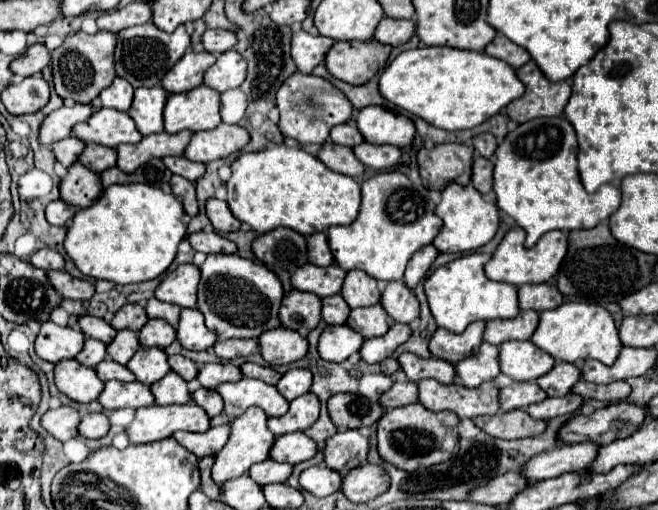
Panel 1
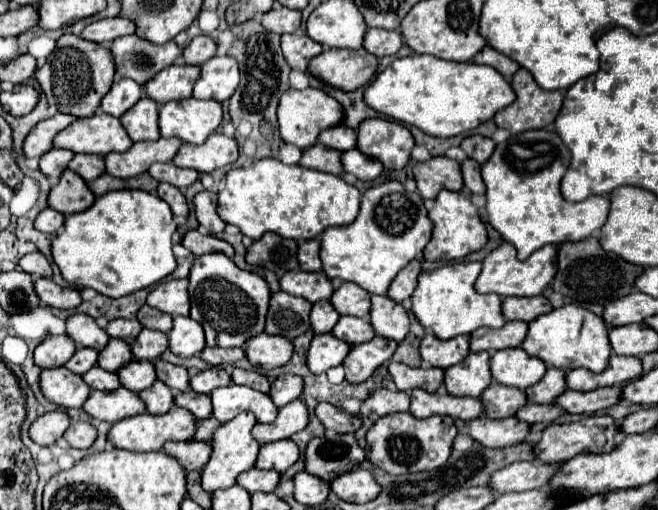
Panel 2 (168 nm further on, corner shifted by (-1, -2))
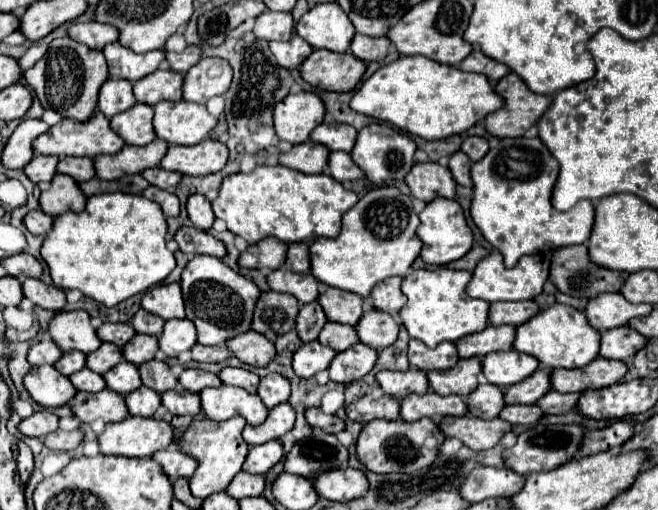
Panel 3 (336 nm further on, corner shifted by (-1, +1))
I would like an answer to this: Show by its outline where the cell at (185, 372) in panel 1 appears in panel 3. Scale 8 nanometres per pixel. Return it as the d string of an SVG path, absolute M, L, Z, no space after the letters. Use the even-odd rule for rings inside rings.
M152 359L148 363L142 363L140 375L142 375L142 383L158 393L178 387L178 377L172 373L172 369L164 361Z

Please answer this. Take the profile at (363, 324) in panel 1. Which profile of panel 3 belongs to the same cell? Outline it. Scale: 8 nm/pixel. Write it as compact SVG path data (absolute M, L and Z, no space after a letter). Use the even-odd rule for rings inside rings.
M328 321L324 325L324 329L320 331L318 341L336 349L336 351L344 351L344 349L358 343L356 329L352 325L342 325L342 323L332 323L332 321Z

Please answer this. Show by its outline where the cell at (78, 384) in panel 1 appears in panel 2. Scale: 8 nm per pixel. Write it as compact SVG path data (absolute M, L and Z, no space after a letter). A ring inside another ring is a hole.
M64 366L42 370L40 390L48 402L60 408L82 408L90 394L90 388L84 386L84 380Z

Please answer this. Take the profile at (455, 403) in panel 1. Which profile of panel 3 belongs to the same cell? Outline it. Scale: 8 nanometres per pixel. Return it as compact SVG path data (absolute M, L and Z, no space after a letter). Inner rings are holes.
M428 391L428 395L408 395L400 401L400 415L406 421L418 421L422 417L430 417L434 421L440 421L446 415L464 417L468 411L468 405L458 395L436 395L434 391Z

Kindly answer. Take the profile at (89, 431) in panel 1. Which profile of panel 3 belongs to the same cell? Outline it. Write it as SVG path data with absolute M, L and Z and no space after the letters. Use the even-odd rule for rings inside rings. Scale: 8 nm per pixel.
M74 429L74 431L54 431L44 439L44 445L52 451L72 451L76 449L84 439L84 431L82 429Z

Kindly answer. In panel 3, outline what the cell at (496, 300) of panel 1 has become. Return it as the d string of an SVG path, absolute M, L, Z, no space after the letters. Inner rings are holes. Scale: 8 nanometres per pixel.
M436 267L436 269L412 269L402 281L402 293L408 297L400 309L400 319L406 325L410 337L424 341L428 347L436 347L442 341L456 341L468 333L484 331L488 327L488 307L484 299L472 299L466 293L466 285L472 279L470 271Z

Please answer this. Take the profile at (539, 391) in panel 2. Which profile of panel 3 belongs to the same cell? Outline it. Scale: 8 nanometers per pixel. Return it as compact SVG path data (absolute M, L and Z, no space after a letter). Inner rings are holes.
M538 369L536 373L532 373L528 379L516 383L516 385L510 385L506 389L506 403L508 405L514 405L514 403L536 403L540 397L544 397L550 389L552 389L552 383L548 383L548 375L552 371L550 369Z

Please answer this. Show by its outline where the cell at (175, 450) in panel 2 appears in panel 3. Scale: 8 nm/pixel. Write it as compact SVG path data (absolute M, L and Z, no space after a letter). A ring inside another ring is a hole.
M166 449L166 451L156 451L152 455L154 461L158 461L164 467L164 473L170 479L176 477L190 477L196 471L196 459L184 455L180 449Z

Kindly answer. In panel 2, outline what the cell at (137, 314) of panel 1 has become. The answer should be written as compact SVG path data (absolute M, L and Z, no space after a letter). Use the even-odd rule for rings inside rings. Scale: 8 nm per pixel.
M118 318L118 320L112 320L106 326L106 334L110 338L120 338L120 340L124 340L128 344L132 344L136 340L136 336L140 334L140 330L142 330L142 326L140 326L140 322L136 318L132 318L132 320Z

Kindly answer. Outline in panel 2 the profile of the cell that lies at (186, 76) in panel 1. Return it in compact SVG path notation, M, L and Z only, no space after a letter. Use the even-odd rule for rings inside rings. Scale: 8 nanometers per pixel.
M184 64L168 66L146 84L146 96L152 98L156 104L190 98L192 86L198 76L200 76L200 68L184 66Z

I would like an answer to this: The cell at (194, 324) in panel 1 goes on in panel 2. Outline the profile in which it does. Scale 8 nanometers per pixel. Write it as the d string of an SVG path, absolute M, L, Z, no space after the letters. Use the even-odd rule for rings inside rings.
M176 316L174 326L168 332L170 352L180 358L190 358L200 354L204 346L206 346L206 340L204 340L204 332L200 324L188 316Z

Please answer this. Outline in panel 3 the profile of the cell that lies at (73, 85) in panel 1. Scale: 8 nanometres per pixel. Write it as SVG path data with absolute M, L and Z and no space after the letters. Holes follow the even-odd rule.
M60 37L54 39L46 55L24 73L24 79L36 91L44 109L54 109L76 121L88 121L96 109L98 91L108 79L108 65L102 51L92 51L72 37Z

